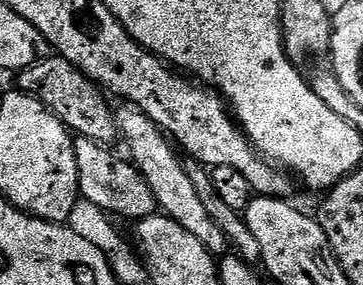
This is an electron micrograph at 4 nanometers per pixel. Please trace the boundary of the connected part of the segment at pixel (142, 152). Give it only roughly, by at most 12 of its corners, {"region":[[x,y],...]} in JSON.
{"region":[[143,111],[116,115],[159,208],[211,255],[228,244],[171,140]]}

